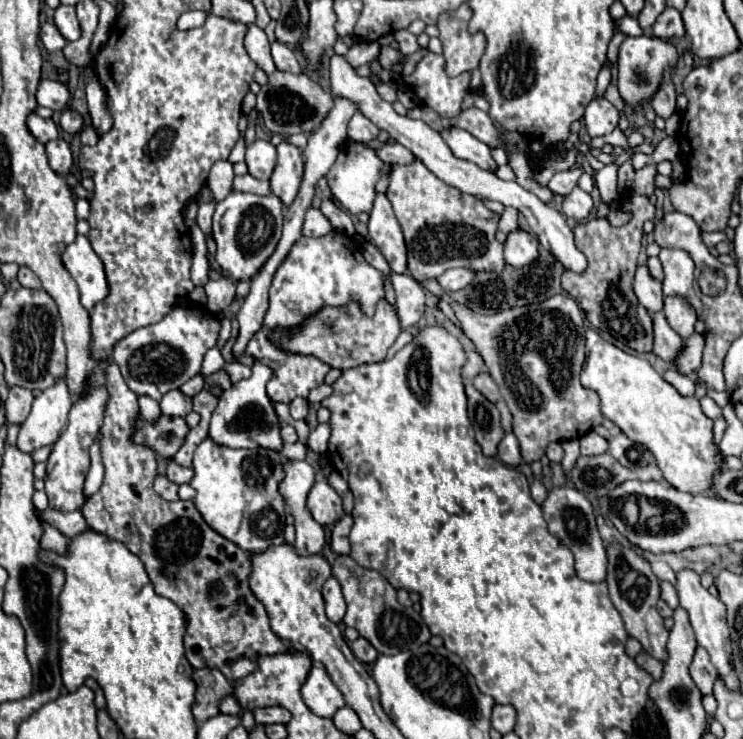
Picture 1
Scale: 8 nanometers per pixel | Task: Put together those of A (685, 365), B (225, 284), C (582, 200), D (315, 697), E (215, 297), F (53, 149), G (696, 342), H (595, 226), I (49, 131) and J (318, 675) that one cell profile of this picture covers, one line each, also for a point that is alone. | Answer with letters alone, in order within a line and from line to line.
A G
B E
C
D J
F
H
I

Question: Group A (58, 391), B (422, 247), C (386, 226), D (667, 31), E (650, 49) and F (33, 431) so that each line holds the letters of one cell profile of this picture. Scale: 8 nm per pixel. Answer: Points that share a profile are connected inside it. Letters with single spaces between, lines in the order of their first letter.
A F
B
C
D
E

